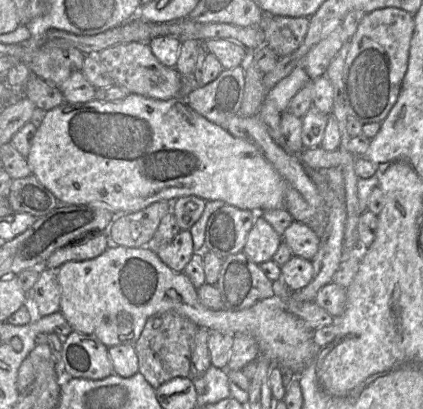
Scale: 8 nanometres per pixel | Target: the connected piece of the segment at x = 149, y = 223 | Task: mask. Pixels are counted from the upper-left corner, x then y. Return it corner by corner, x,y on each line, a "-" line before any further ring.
155,202
148,207
132,213
116,214
110,227
104,231
112,245
138,248
150,246
161,219
172,211
173,202

